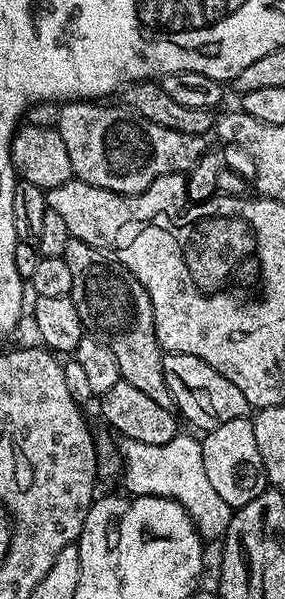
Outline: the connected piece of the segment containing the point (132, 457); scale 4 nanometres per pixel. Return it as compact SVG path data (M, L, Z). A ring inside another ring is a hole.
M179 432L167 444L139 444L126 441L121 454L125 457L125 486L130 495L150 494L156 498L175 500L191 516L197 532L206 543L224 539L233 519L234 507L222 500L219 492L207 481L203 469L203 448L200 441L185 432Z

